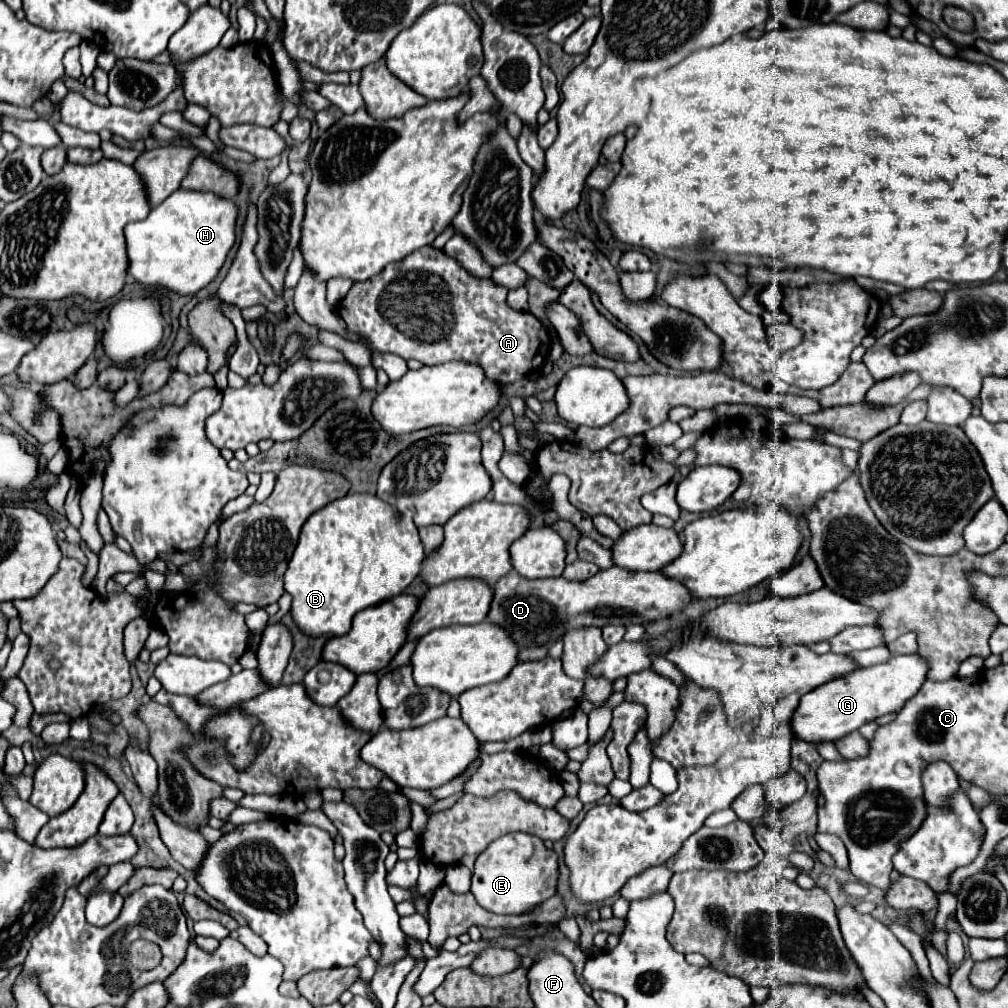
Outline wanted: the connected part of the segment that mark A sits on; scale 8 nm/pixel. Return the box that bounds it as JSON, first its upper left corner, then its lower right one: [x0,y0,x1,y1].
[336,245,550,385]

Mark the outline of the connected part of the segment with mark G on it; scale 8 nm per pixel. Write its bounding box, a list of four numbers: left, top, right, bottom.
[790,655,928,743]

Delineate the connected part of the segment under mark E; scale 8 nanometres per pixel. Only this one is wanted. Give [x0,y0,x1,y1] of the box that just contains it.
[472,833,558,915]

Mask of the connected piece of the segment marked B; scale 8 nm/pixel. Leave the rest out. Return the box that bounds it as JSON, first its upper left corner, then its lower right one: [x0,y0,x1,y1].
[284,493,424,635]

